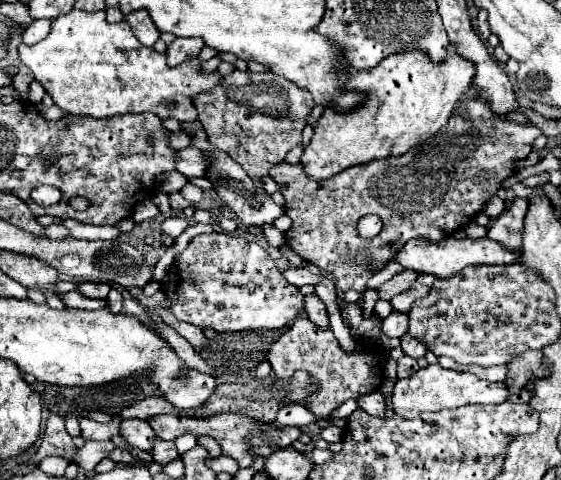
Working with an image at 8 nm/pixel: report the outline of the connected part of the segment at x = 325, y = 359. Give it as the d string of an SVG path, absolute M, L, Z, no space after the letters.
M301 316L301 318L297 318L295 320L295 324L271 346L271 350L269 350L269 354L267 354L267 360L269 360L269 364L273 366L273 372L275 372L275 376L277 378L289 378L289 376L293 376L293 372L295 370L309 370L317 380L319 380L319 394L317 396L311 396L309 400L307 400L307 408L311 408L315 414L319 414L319 416L327 416L329 412L333 412L337 406L341 406L345 400L349 400L349 398L359 398L361 394L369 394L369 392L373 392L373 390L377 390L379 386L381 386L381 382L383 382L383 368L381 368L381 352L379 350L363 350L361 348L361 344L359 344L359 350L357 352L353 352L353 354L347 354L345 350L343 350L343 346L339 344L339 340L335 338L335 334L327 328L327 330L321 330L321 328L317 328L307 316Z

